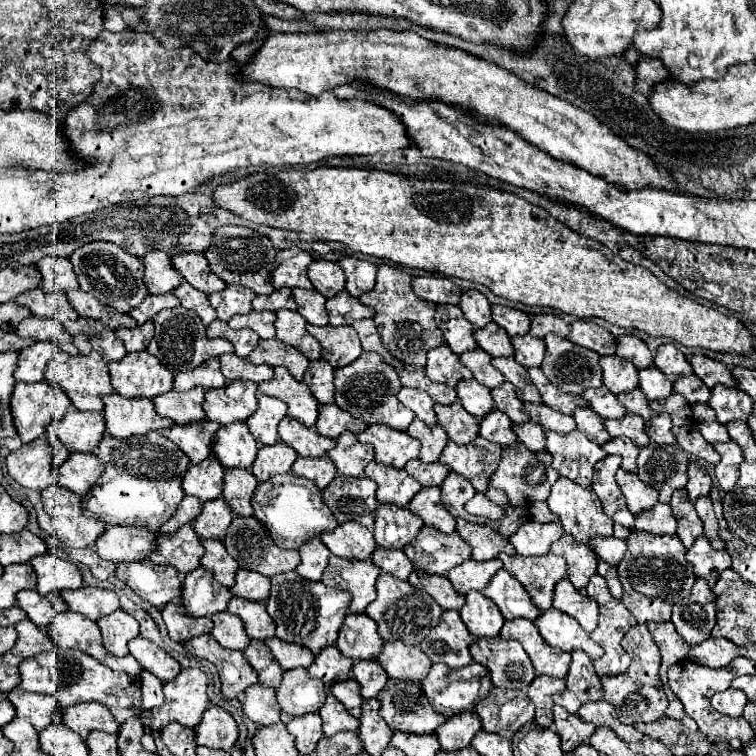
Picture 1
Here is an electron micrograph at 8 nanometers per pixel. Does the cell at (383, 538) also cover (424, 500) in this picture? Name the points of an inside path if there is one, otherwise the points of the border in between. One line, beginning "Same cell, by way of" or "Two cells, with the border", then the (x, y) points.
Two cells, with the border (407, 507), (414, 514), (416, 514), (416, 516), (420, 516), (420, 518), (422, 518), (422, 520), (424, 521), (425, 525)

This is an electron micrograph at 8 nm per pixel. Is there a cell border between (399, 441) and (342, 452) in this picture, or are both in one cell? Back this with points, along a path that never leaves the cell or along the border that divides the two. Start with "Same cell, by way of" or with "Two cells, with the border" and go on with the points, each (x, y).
Two cells, with the border (357, 435), (356, 438), (361, 443), (373, 446), (375, 460)

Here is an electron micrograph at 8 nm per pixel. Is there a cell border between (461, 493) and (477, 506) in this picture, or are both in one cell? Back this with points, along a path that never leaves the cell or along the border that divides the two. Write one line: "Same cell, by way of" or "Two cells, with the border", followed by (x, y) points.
Two cells, with the border (476, 493), (475, 496), (465, 505), (465, 509), (466, 512), (468, 512), (468, 514), (484, 518)

